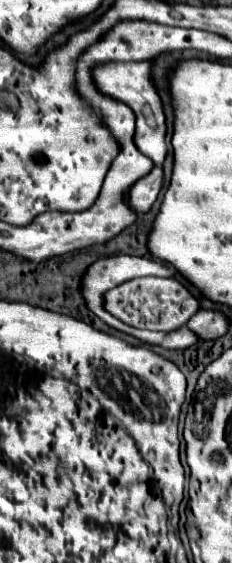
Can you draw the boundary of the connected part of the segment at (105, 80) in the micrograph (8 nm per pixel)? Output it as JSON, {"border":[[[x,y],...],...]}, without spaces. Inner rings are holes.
{"border":[[[106,62],[106,64],[98,64],[92,68],[92,82],[94,86],[126,104],[128,108],[132,108],[134,116],[136,116],[136,132],[134,132],[134,144],[136,148],[148,156],[156,166],[162,166],[164,158],[166,158],[166,118],[162,112],[162,104],[158,98],[158,92],[152,84],[150,78],[150,64],[148,62]]]}

